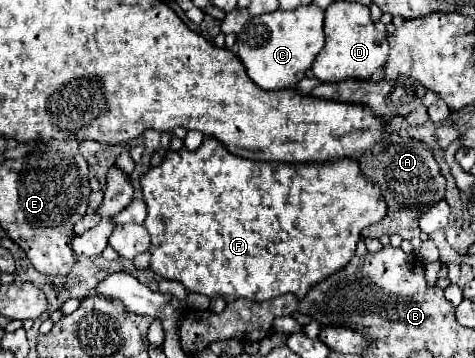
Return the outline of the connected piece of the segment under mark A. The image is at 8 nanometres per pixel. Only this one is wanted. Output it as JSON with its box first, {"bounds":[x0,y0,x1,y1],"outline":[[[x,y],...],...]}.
{"bounds":[358,136,446,240],"outline":[[[394,136],[394,144],[390,142],[386,150],[372,150],[372,154],[362,154],[358,162],[366,178],[370,178],[376,184],[378,180],[382,182],[380,192],[384,196],[384,202],[388,204],[386,216],[378,224],[364,228],[362,235],[365,238],[380,239],[384,235],[400,234],[404,240],[420,236],[418,228],[420,214],[424,214],[430,206],[444,200],[446,194],[446,180],[440,174],[440,166],[434,160],[432,148],[428,148],[424,142],[414,138]]]}

